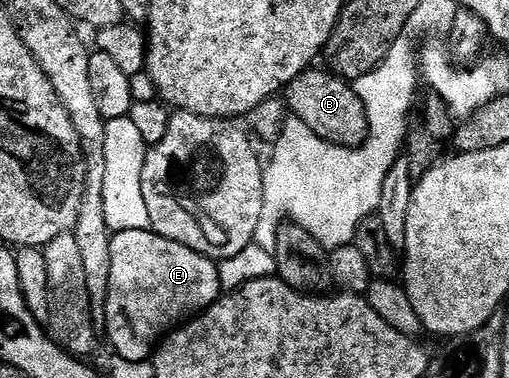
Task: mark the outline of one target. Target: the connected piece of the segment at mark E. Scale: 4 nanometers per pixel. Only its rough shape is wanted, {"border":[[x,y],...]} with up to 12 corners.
{"border":[[111,236],[105,330],[125,361],[220,298],[219,263]]}

